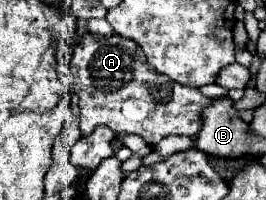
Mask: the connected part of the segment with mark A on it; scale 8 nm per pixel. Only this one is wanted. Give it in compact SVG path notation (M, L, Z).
M86 34L74 44L68 64L73 95L78 96L82 134L90 134L98 124L104 124L114 130L114 134L138 134L146 144L158 144L170 134L196 136L200 128L200 110L208 98L202 96L198 88L180 86L168 76L152 70L136 42L118 34Z

